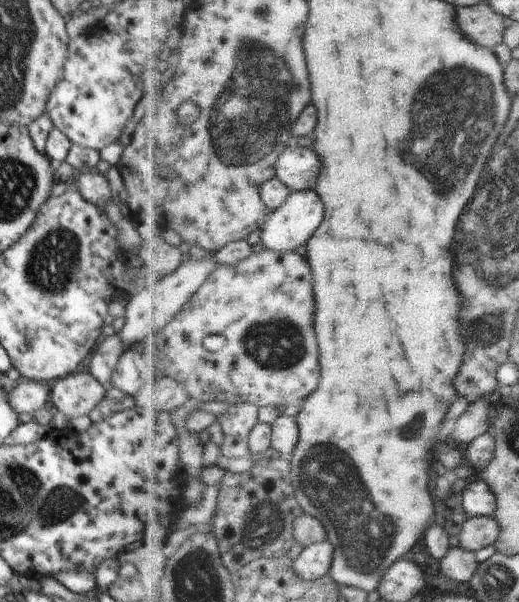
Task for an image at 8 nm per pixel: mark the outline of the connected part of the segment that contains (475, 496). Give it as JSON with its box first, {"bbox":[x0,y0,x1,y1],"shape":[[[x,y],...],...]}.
{"bbox":[463,477,498,518],"shape":[[[478,477],[464,489],[463,504],[472,518],[494,516],[498,509],[498,497],[490,483]]]}

